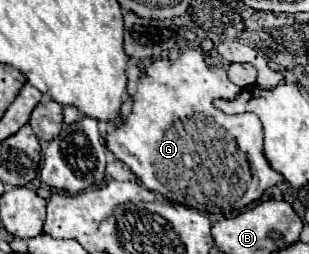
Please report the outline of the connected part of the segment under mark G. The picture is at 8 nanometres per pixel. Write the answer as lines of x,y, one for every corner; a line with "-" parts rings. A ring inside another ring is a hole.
198,49
184,51
174,63
164,59
152,61
132,97
132,113
110,133
108,147
118,159
130,165
144,187
162,193
170,201
214,215
230,215
240,211
252,201
258,201
268,187
280,181
280,175
270,167
262,151
260,119
252,113
224,115
212,105
214,99
234,99
240,91
242,87
230,83
224,69
206,67
204,55

